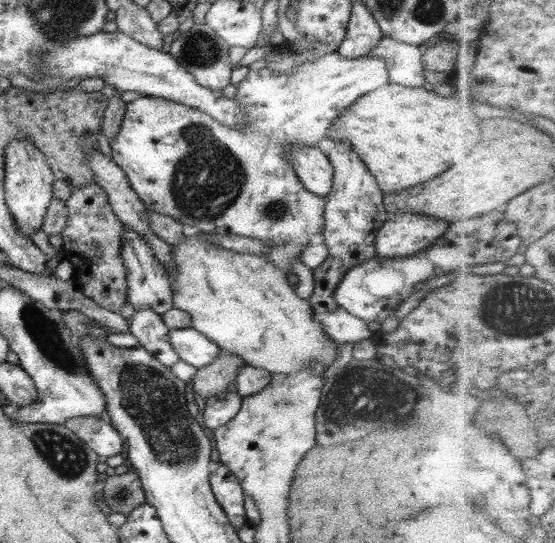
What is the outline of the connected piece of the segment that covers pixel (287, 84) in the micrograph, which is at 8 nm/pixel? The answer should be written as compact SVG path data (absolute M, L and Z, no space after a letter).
M336 50L300 63L282 75L275 75L268 67L249 69L246 78L237 84L234 98L246 112L246 125L244 129L234 130L200 109L142 95L127 104L126 117L120 123L116 137L109 141L112 158L124 169L130 187L140 197L145 209L168 215L210 234L232 233L268 241L270 248L263 256L288 274L292 272L292 261L311 244L312 235L324 230L326 200L302 184L286 161L286 153L296 147L316 147L329 134L332 122L354 101L389 82L386 60L378 56L348 59Z

